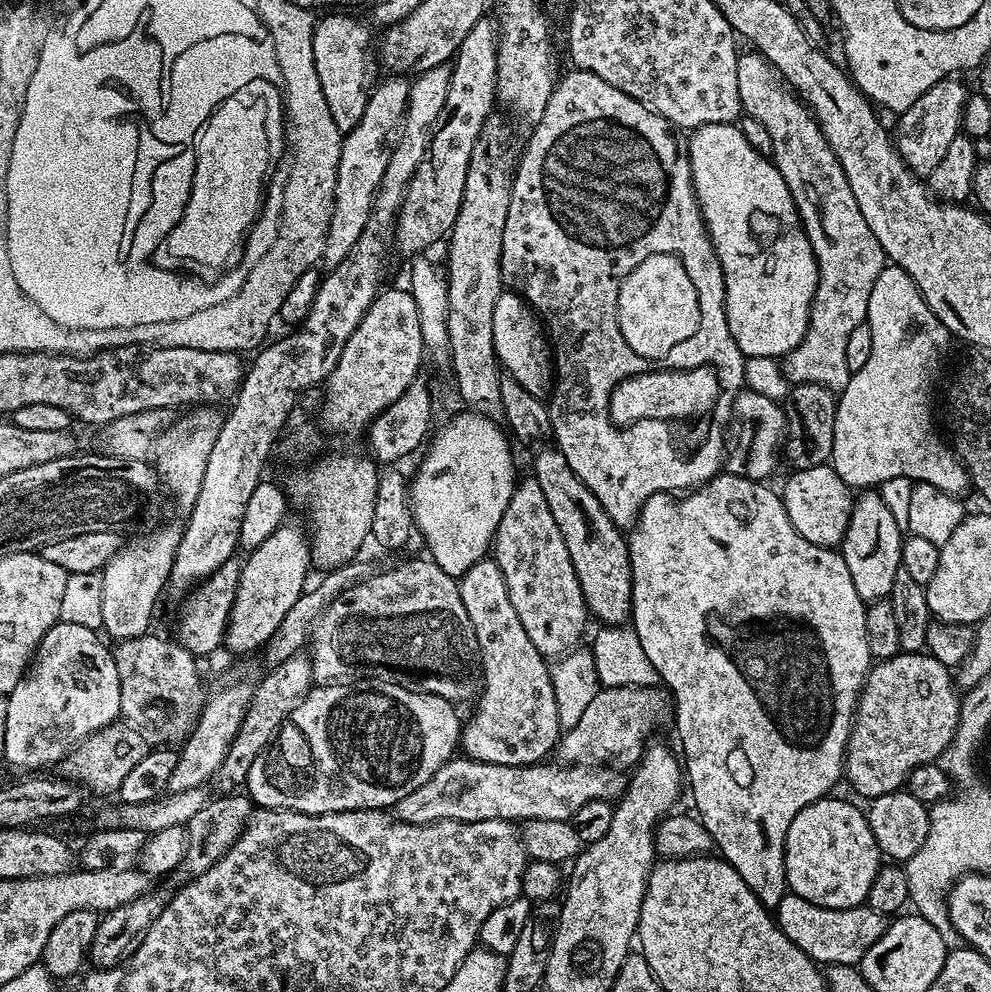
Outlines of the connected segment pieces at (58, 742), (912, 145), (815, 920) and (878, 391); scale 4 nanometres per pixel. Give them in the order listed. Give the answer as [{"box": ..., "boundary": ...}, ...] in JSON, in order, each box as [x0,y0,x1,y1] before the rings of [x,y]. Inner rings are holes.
[{"box":[2,622,120,770],"boundary":[[[57,622],[54,627],[42,638],[39,649],[24,677],[18,682],[18,686],[14,686],[14,690],[8,699],[6,706],[6,734],[2,737],[4,744],[4,756],[16,768],[38,768],[34,770],[48,770],[46,768],[59,765],[60,761],[76,747],[82,740],[88,739],[89,735],[98,728],[104,728],[107,724],[113,723],[120,716],[120,683],[118,682],[118,670],[116,663],[112,661],[112,652],[109,649],[104,649],[104,644],[99,640],[97,633],[91,628],[80,625],[64,624]],[[52,716],[64,716],[64,728],[48,728],[48,723],[51,722]]]},{"box":[894,78,970,178],"boundary":[[[949,78],[930,86],[910,110],[899,113],[894,128],[894,143],[898,154],[906,162],[911,172],[921,178],[926,178],[938,166],[938,162],[946,154],[950,142],[954,142],[956,136],[961,135],[964,121],[964,104],[970,95],[969,89],[964,89],[960,78]]]},{"box":[774,894,886,966],"boundary":[[[786,894],[774,910],[776,924],[802,950],[821,966],[830,964],[859,965],[860,959],[882,938],[886,927],[885,917],[870,910],[867,906],[859,908],[827,908],[806,902],[806,898]]]},{"box":[831,266,969,498],"boundary":[[[885,266],[882,274],[870,290],[868,319],[870,334],[874,339],[870,349],[870,359],[862,370],[849,375],[846,386],[839,389],[834,414],[834,446],[831,466],[853,490],[872,490],[888,479],[906,478],[913,482],[938,486],[946,494],[957,498],[969,491],[968,471],[960,457],[950,447],[949,441],[940,437],[936,420],[932,417],[932,391],[948,352],[950,333],[947,326],[937,318],[934,310],[922,298],[920,288],[906,274],[906,270],[895,266]]]}]

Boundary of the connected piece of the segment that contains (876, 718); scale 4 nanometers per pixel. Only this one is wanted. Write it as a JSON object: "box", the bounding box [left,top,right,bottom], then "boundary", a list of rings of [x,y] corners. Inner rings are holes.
{"box":[844,651,961,802],"boundary":[[[901,651],[900,655],[889,660],[875,661],[860,691],[856,719],[852,722],[852,733],[844,755],[844,776],[852,783],[853,790],[865,796],[865,801],[871,802],[880,795],[901,791],[918,766],[939,761],[939,756],[943,757],[952,745],[959,721],[961,697],[950,668],[934,656],[924,652]]]}

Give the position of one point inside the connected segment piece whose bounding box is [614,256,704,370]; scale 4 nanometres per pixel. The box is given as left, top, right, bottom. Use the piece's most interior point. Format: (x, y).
(634, 325)

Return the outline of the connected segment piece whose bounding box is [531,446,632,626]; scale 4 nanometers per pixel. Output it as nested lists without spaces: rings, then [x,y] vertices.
[[[555,446],[544,448],[532,460],[531,475],[542,486],[542,494],[546,494],[546,502],[550,506],[550,514],[554,514],[554,522],[558,522],[558,530],[562,530],[562,542],[566,542],[566,550],[570,550],[570,562],[574,562],[574,570],[578,574],[578,582],[582,586],[584,601],[588,603],[588,611],[601,621],[601,625],[627,625],[632,614],[632,563],[628,557],[628,542],[622,529],[607,516],[606,510],[599,504],[598,498],[590,492],[570,470],[566,458]]]

